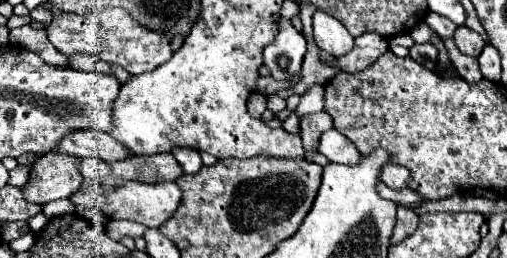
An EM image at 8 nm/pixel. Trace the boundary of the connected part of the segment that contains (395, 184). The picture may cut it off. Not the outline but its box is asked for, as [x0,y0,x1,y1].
[381,164,411,190]

